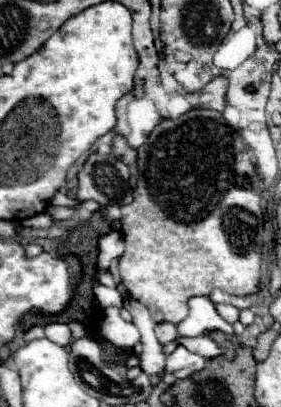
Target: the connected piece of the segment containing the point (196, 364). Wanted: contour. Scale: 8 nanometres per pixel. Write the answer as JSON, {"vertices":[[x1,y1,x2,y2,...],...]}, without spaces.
{"vertices":[[176,346,176,350,166,358,166,370,180,380,192,376,194,372,200,372,204,364,206,364,206,358,186,350,184,346]]}

